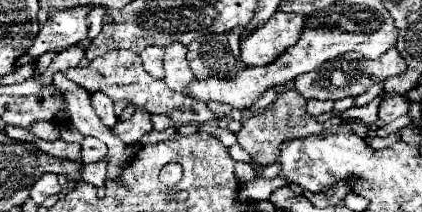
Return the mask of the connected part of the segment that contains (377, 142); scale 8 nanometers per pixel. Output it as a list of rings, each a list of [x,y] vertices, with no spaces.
[[[398,129],[396,133],[390,133],[390,135],[386,135],[386,137],[366,137],[364,141],[366,141],[366,145],[372,147],[372,149],[384,149],[384,147],[390,147],[390,145],[398,143],[398,141],[400,141],[400,133],[402,133],[402,129]]]

